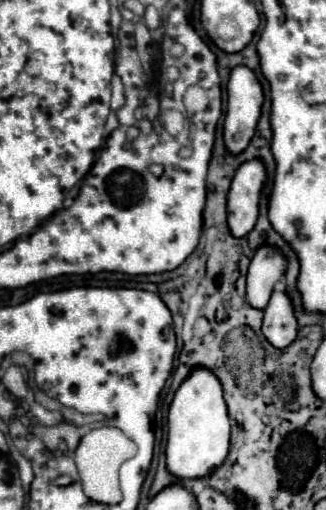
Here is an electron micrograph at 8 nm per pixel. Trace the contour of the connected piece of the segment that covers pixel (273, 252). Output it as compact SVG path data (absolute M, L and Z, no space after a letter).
M264 245L256 251L246 277L246 293L252 307L264 309L268 305L274 285L284 277L286 267L286 257L278 247Z

